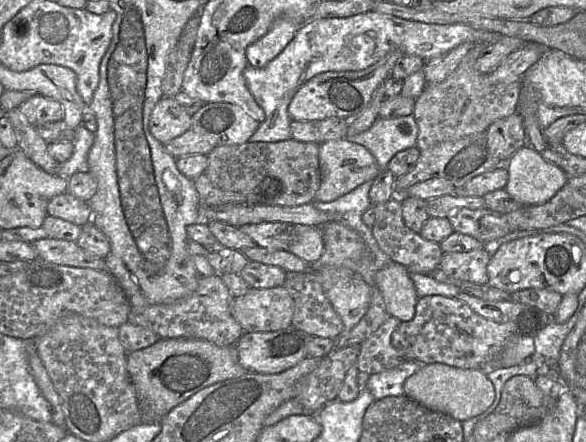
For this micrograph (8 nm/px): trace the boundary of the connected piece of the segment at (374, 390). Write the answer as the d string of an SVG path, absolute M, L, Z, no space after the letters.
M407 360L394 368L371 374L365 387L371 392L375 400L387 396L404 395L405 380L424 365L425 363L420 361Z

